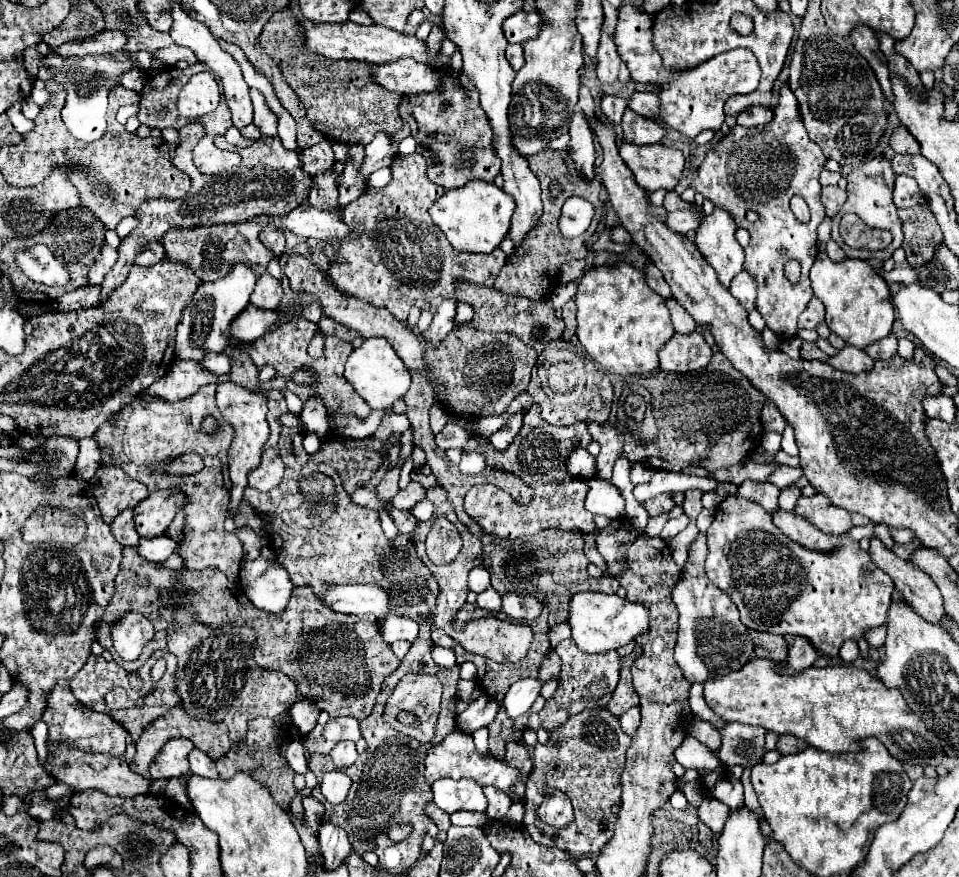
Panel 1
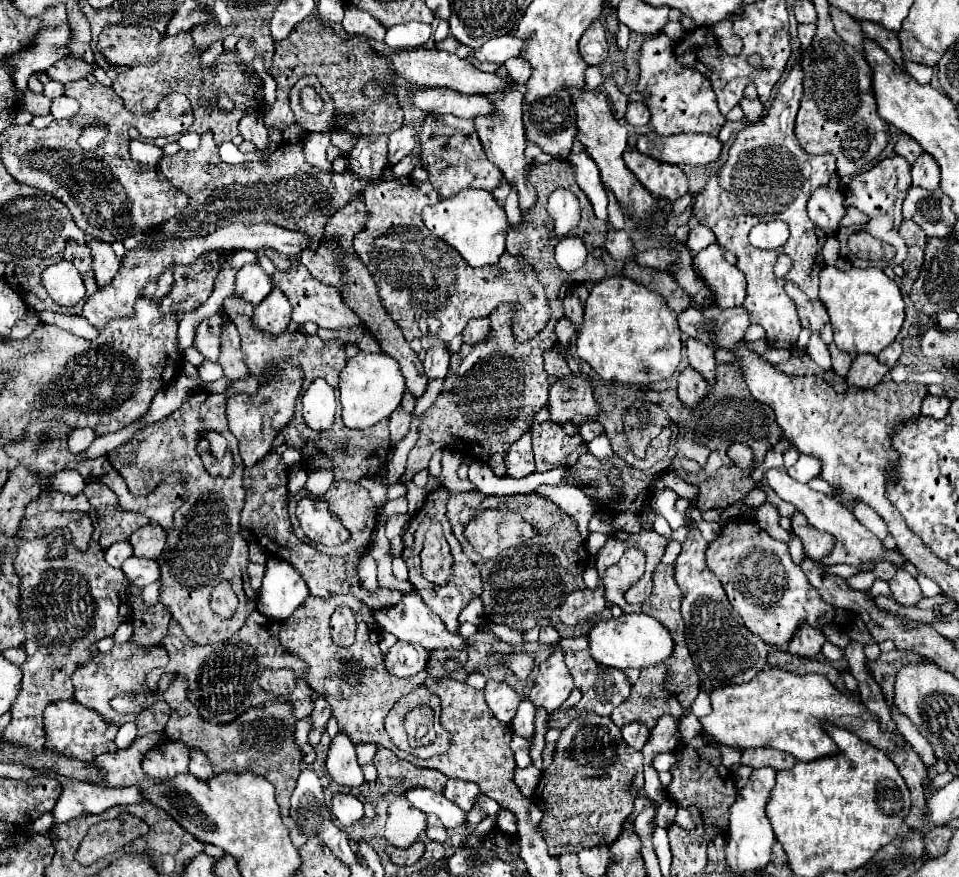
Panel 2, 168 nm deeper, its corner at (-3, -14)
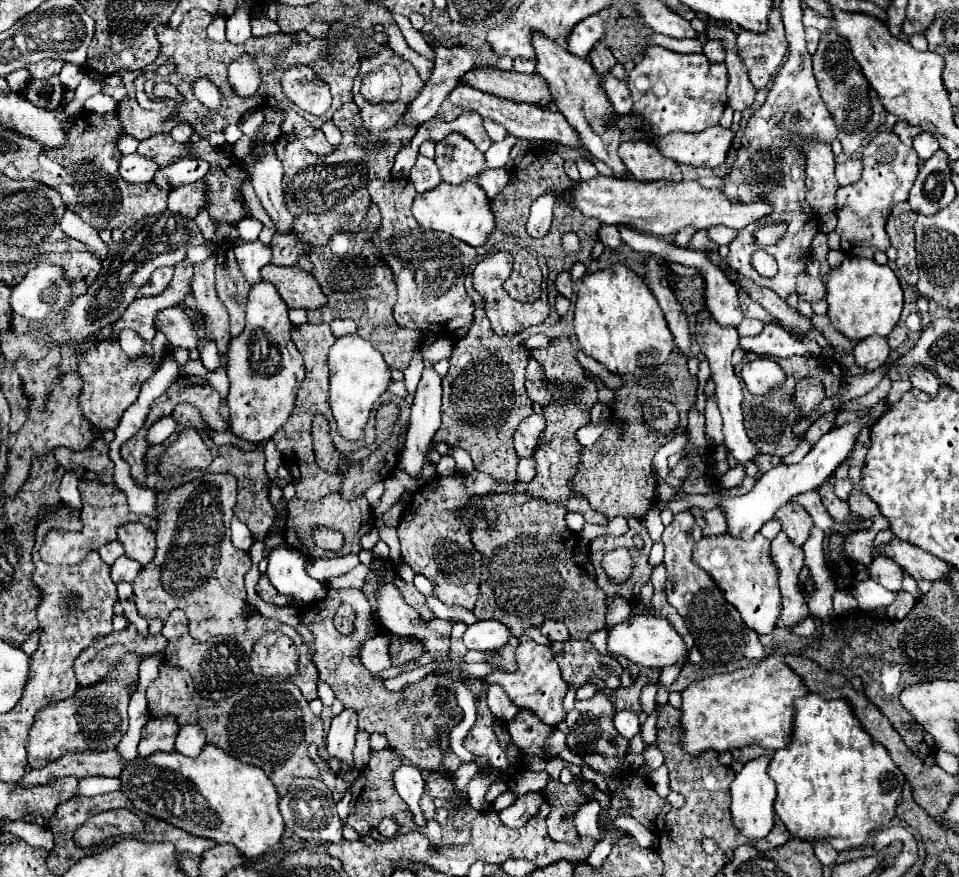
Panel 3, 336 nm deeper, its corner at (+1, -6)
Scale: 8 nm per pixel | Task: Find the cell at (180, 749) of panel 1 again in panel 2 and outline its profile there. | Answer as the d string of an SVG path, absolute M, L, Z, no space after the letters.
M169 741L163 749L151 751L143 759L143 771L151 779L171 779L179 773L189 773L191 749L181 741Z

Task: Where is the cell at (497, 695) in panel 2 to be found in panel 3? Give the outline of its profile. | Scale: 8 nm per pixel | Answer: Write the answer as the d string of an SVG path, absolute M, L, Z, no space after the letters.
M523 633L519 637L517 651L521 651L521 661L517 661L517 671L515 673L493 673L493 675L485 677L485 681L487 683L499 683L515 705L535 711L537 717L543 723L547 723L551 727L559 725L565 719L563 697L565 697L569 685L563 681L559 665L551 655L551 649L545 647L545 645L535 643L527 633Z

